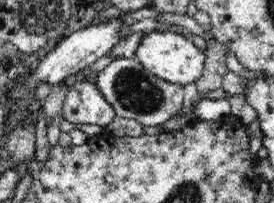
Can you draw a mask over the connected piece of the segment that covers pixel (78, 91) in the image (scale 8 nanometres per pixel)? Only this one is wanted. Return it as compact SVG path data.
M93 78L71 81L62 105L61 118L72 124L86 124L106 128L117 117L112 106L104 100Z

